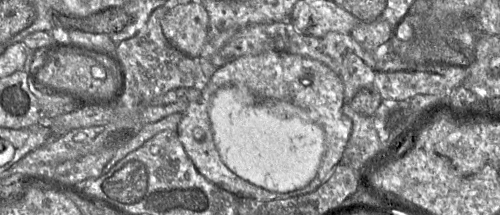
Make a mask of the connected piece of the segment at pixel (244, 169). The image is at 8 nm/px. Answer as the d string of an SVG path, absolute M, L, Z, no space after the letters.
M242 85L223 86L215 91L210 101L209 119L214 143L223 163L242 179L276 193L293 192L315 178L320 180L322 170L323 175L329 174L328 180L340 164L353 131L349 117L343 115L341 119L338 101L337 115L334 109L325 127L328 129L325 138L332 139L334 155L330 155L328 140L323 138L320 161L322 128L310 121L303 109L285 101L263 101Z

